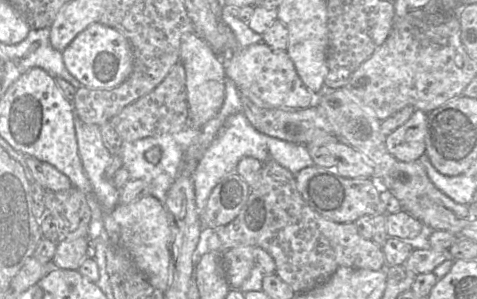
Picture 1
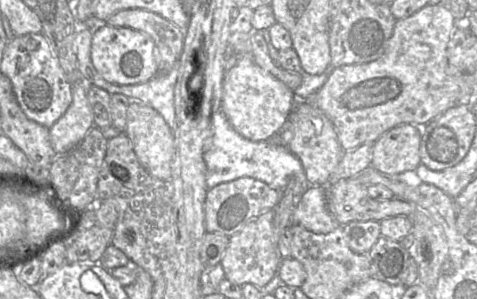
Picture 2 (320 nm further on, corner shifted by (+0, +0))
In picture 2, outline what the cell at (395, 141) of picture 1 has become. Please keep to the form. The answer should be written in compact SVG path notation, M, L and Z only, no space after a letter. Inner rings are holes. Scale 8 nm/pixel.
M401 124L380 136L372 147L371 166L387 175L415 172L421 164L422 127Z

